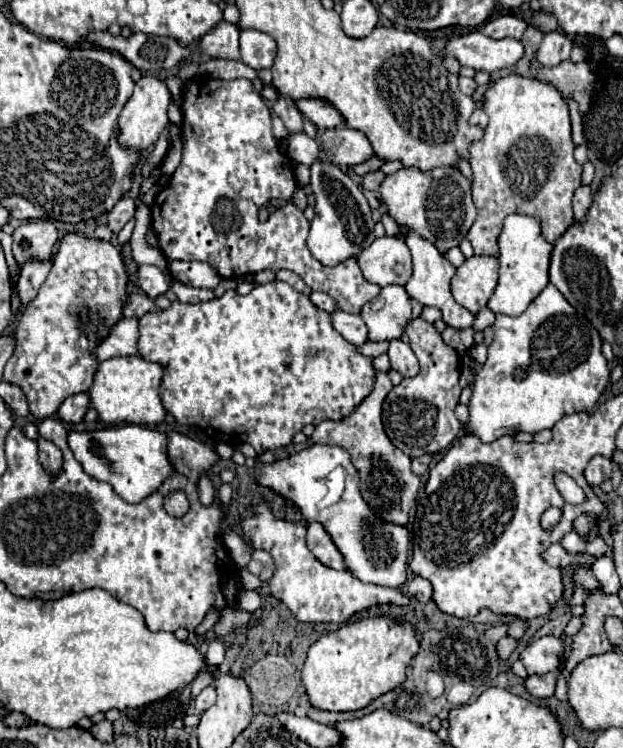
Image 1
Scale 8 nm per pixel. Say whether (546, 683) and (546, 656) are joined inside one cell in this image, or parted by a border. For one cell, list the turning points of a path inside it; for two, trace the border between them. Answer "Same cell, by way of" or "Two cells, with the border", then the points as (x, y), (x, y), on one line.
Two cells, with the border (529, 676), (537, 674), (546, 674), (550, 673), (550, 671), (554, 671), (554, 669), (558, 668), (561, 658), (563, 658), (563, 656), (567, 654)

